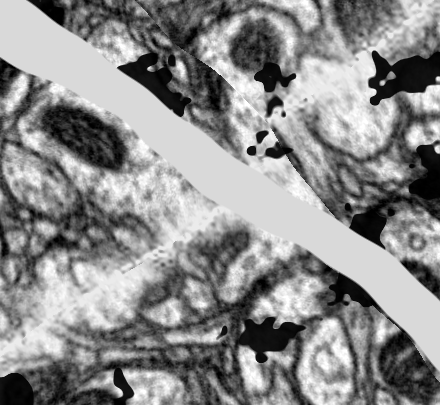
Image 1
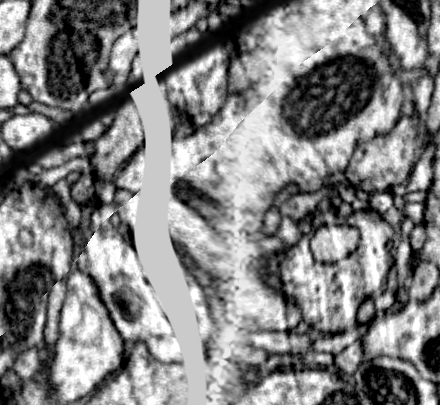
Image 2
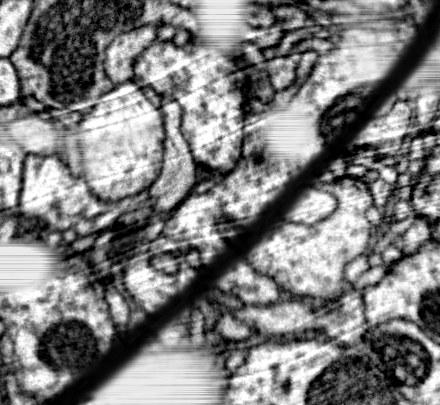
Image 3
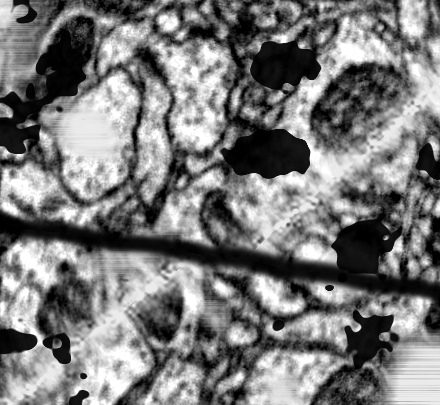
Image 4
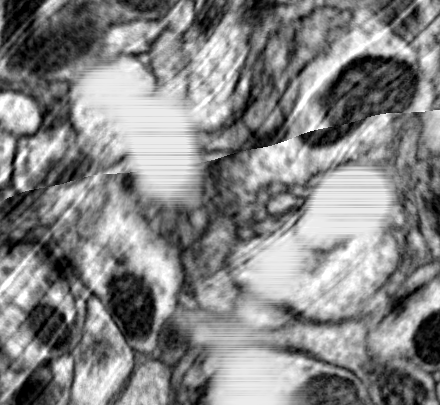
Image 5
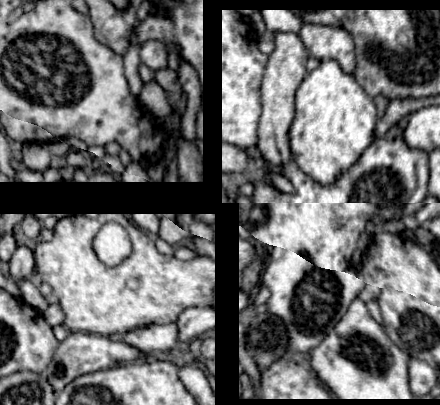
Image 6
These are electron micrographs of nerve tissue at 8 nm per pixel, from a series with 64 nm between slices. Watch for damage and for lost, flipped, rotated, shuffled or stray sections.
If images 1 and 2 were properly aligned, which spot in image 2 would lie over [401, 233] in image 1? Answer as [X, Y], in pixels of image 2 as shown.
[38, 227]

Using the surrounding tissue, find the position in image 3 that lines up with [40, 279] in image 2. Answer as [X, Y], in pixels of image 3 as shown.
[73, 333]

